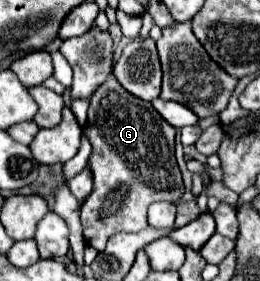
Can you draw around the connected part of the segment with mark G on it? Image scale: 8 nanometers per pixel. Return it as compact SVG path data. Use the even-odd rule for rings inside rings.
M114 76L96 88L88 108L94 188L80 208L86 244L100 252L112 234L144 230L148 226L146 212L152 202L178 202L184 196L184 182L174 158L174 136L176 128L170 126L150 102L126 92Z

